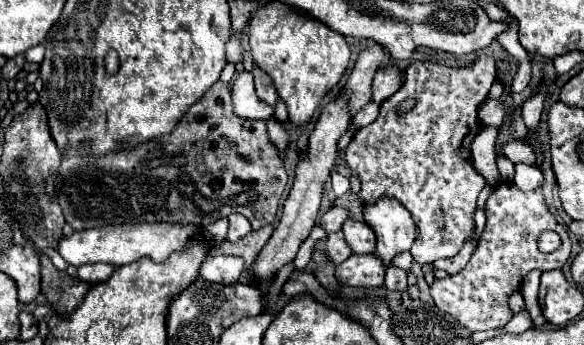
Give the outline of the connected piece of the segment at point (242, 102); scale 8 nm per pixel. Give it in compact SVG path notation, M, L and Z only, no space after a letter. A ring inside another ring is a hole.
M247 71L239 73L237 79L233 81L231 101L235 113L239 113L239 117L243 119L267 119L273 115L273 107L259 101L255 93L255 81Z

